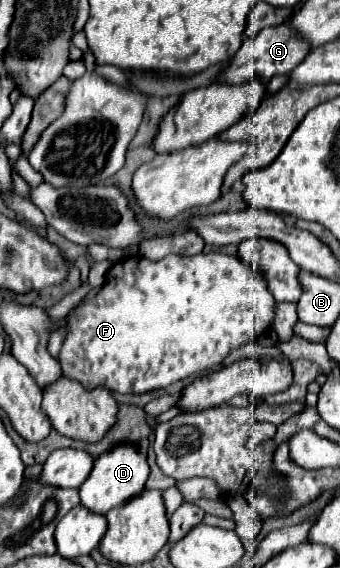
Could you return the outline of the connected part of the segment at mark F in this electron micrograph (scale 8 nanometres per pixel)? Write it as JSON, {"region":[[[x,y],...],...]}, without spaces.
{"region":[[[199,253],[193,257],[167,255],[161,261],[129,257],[111,265],[103,287],[95,297],[81,301],[65,317],[65,339],[57,355],[63,375],[79,381],[85,389],[105,387],[109,391],[149,393],[165,389],[199,371],[219,365],[235,347],[255,341],[273,323],[271,293],[265,279],[247,263],[223,253]]]}

